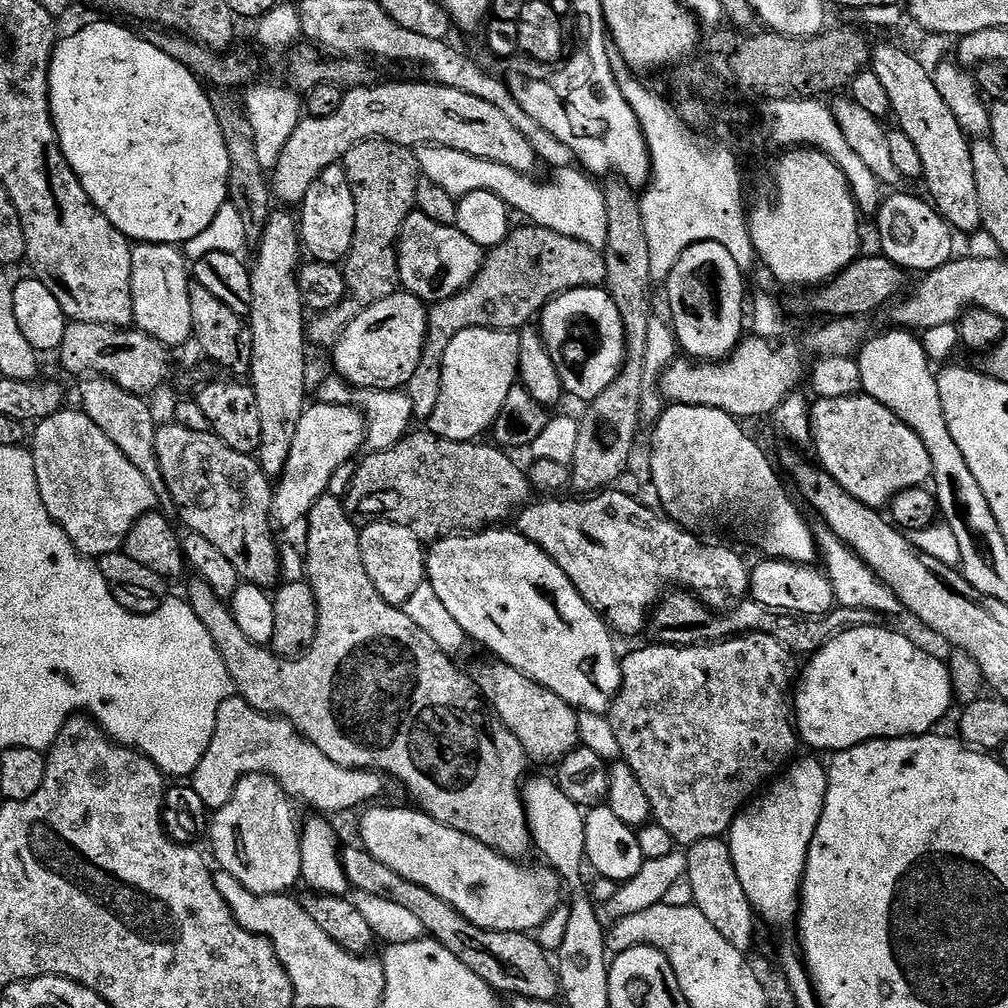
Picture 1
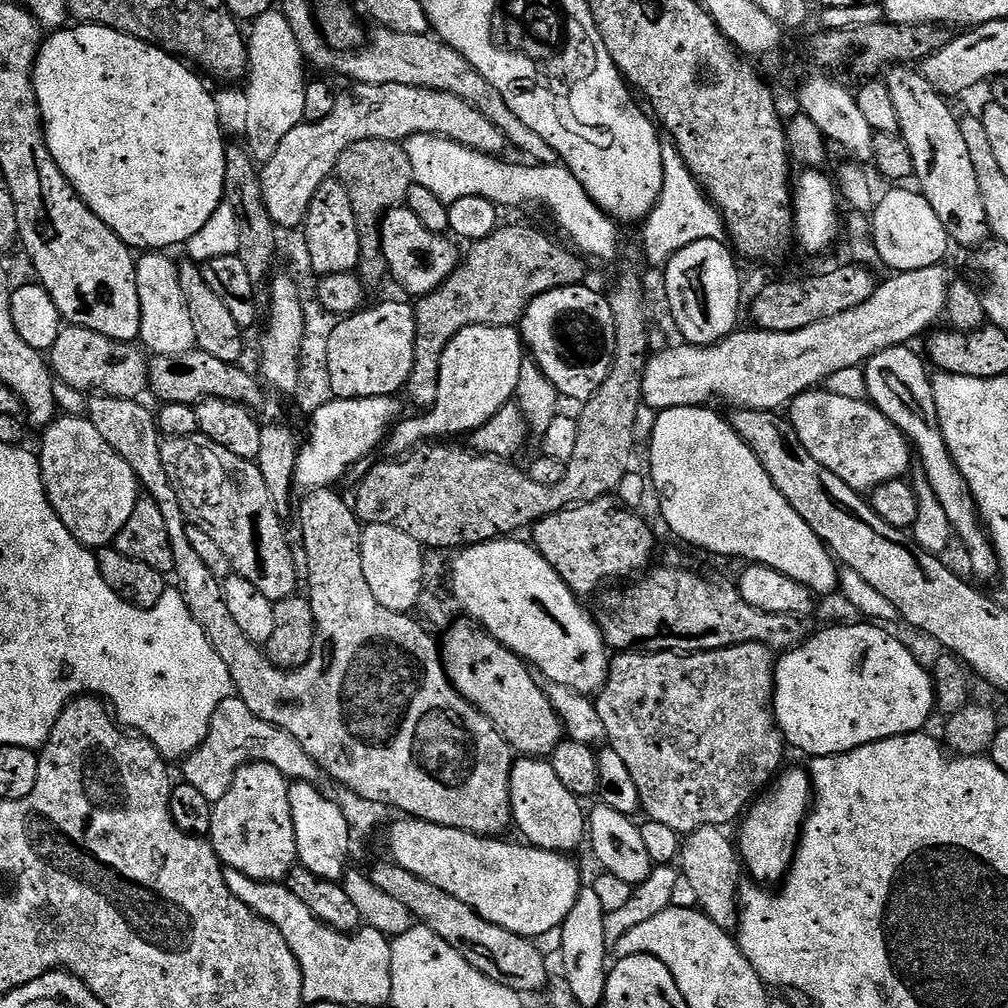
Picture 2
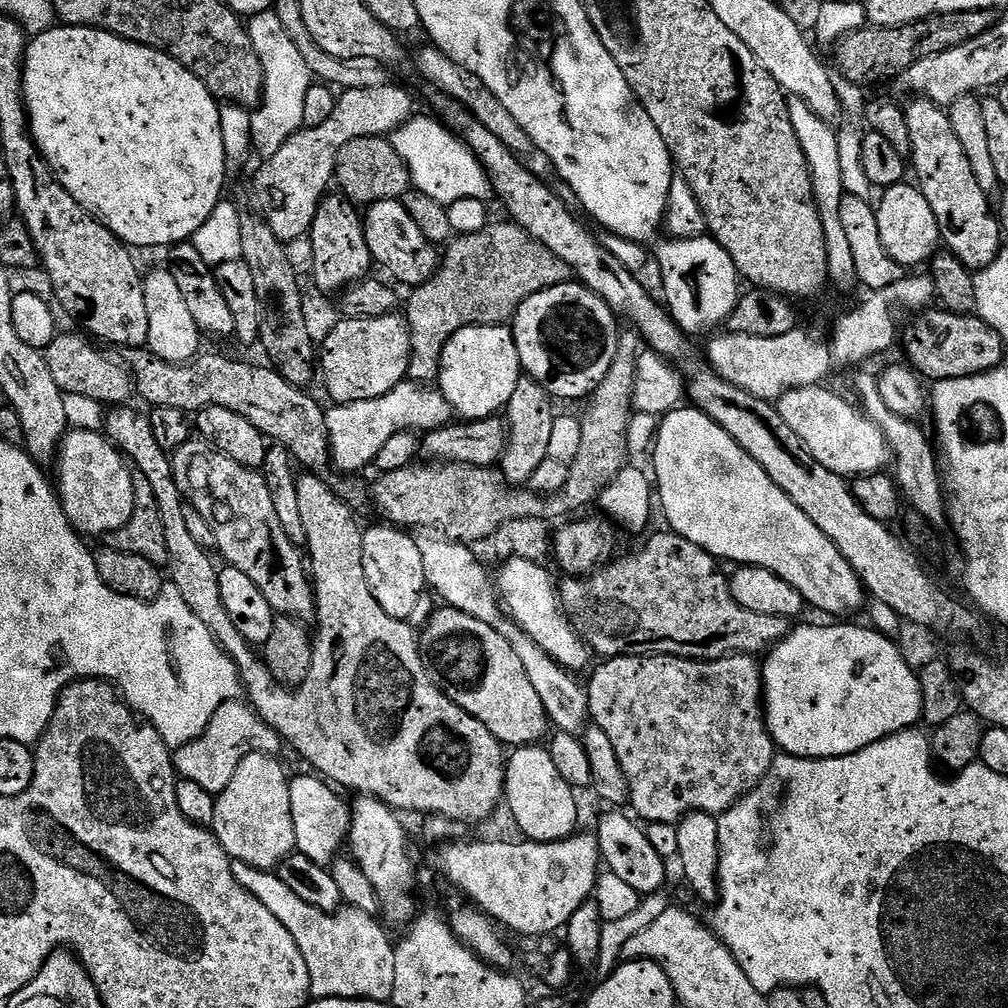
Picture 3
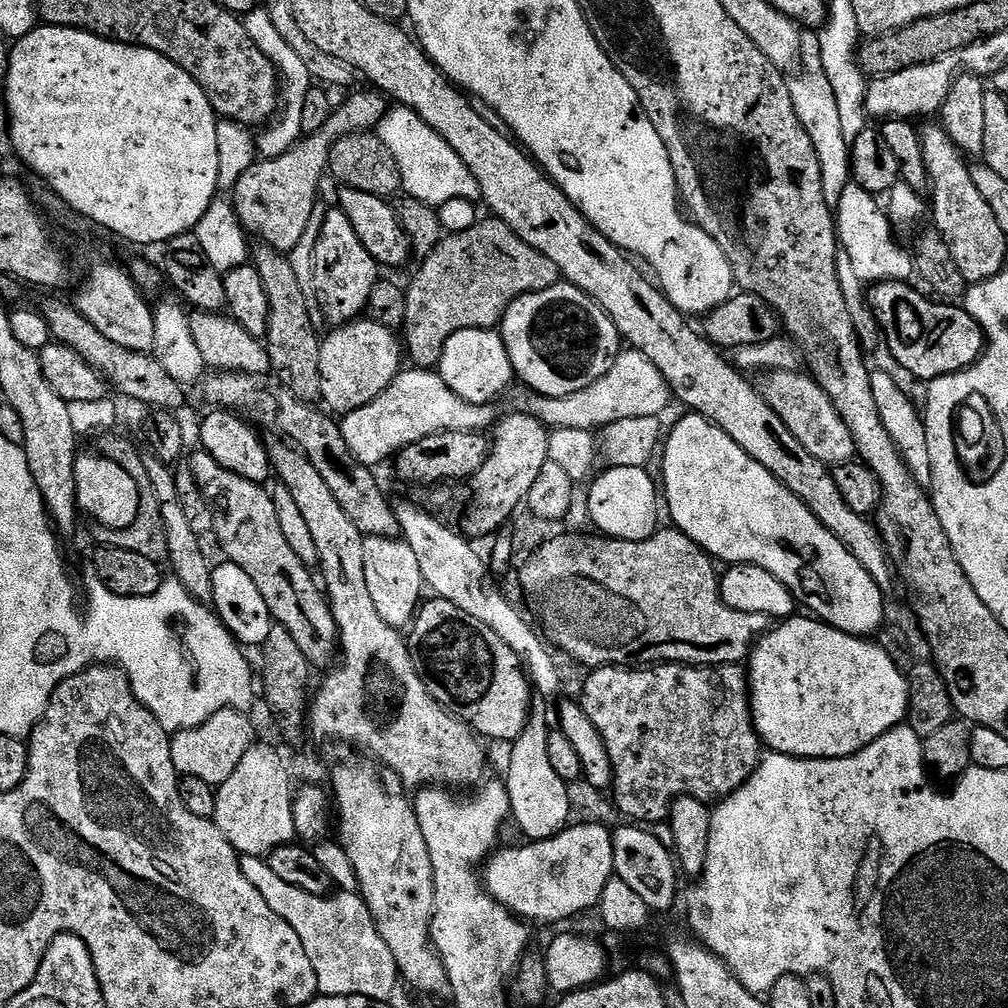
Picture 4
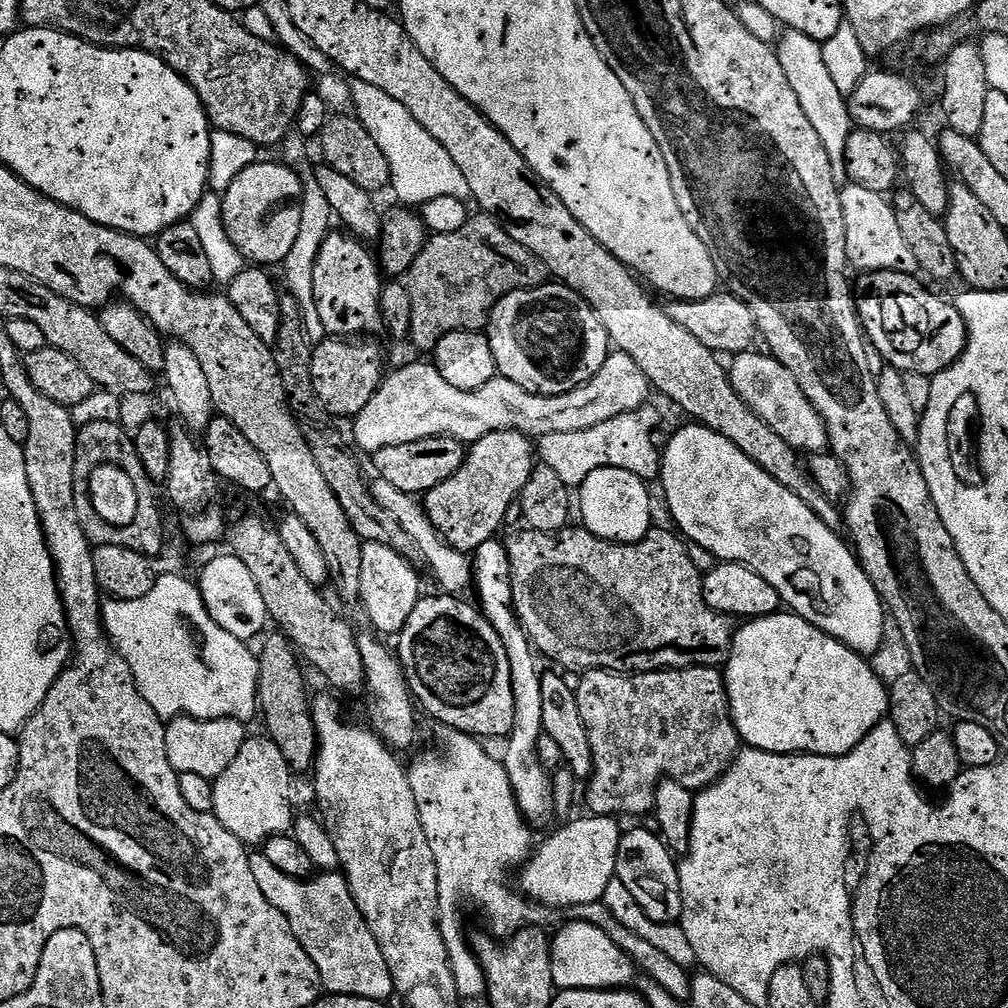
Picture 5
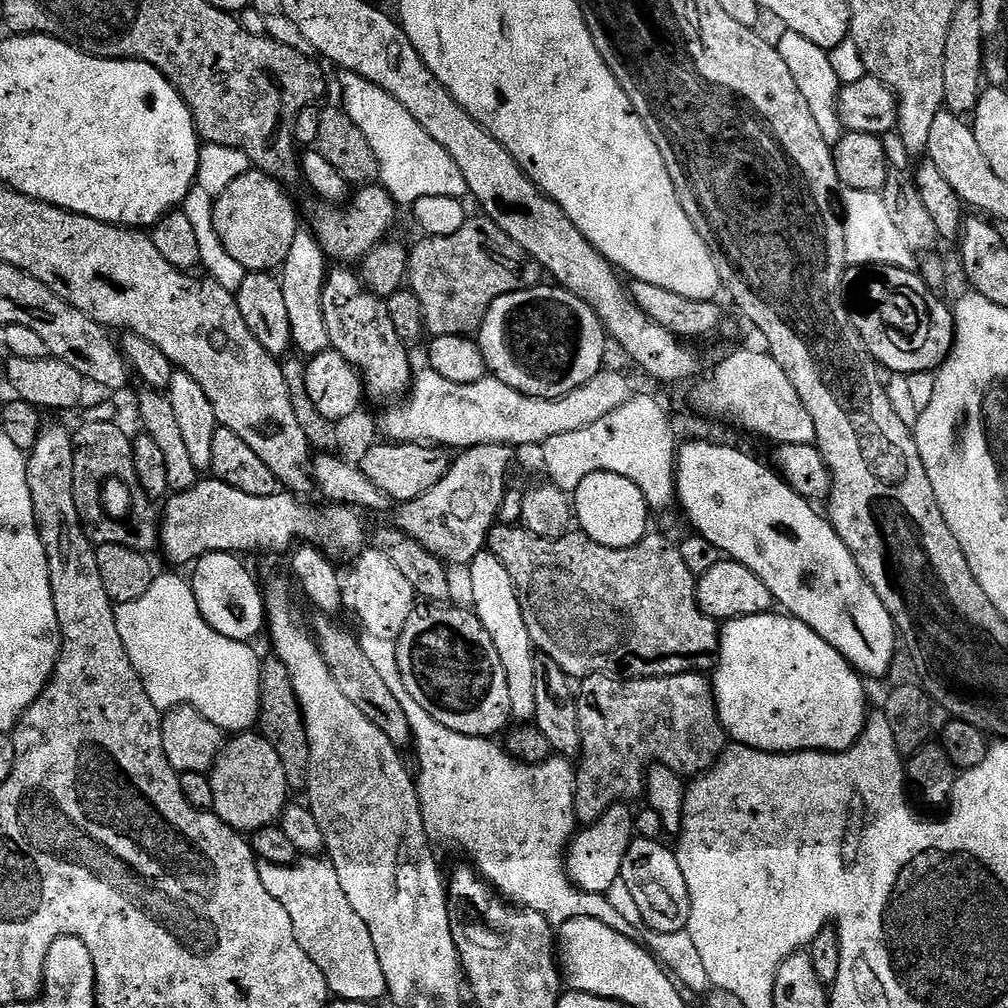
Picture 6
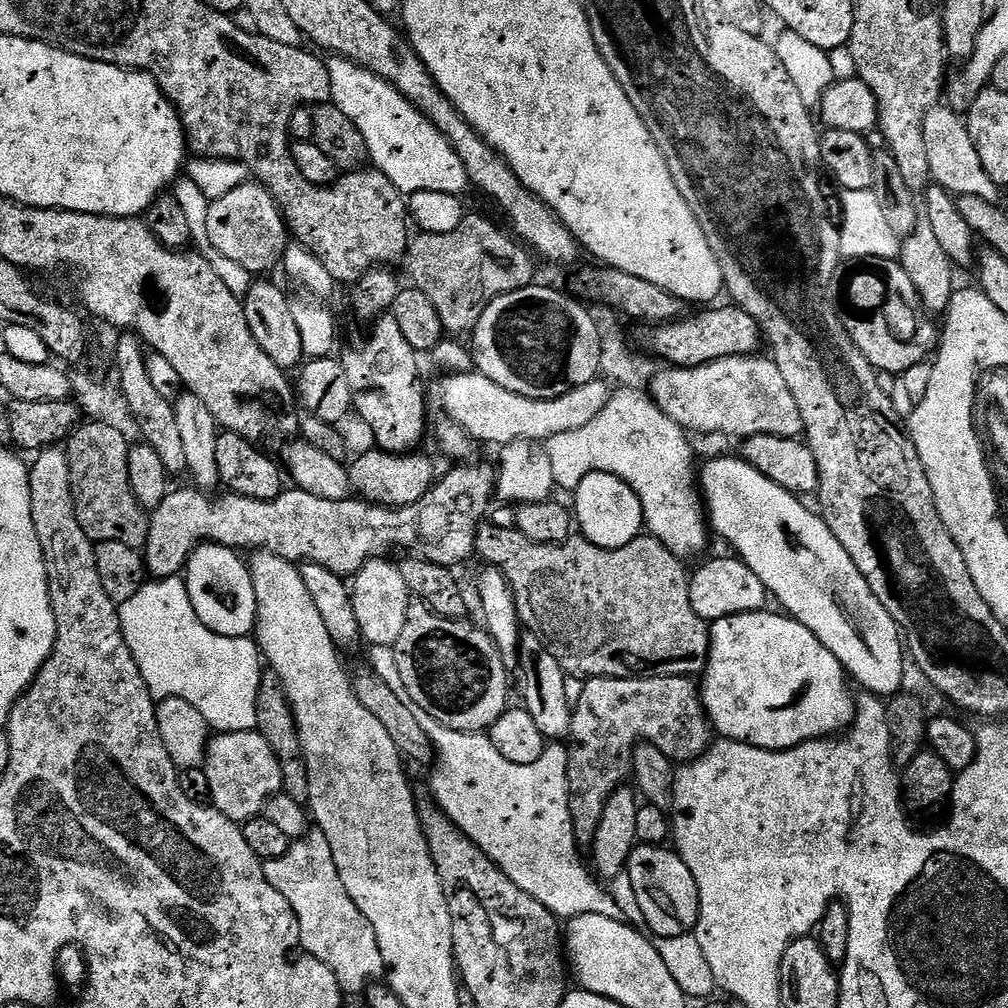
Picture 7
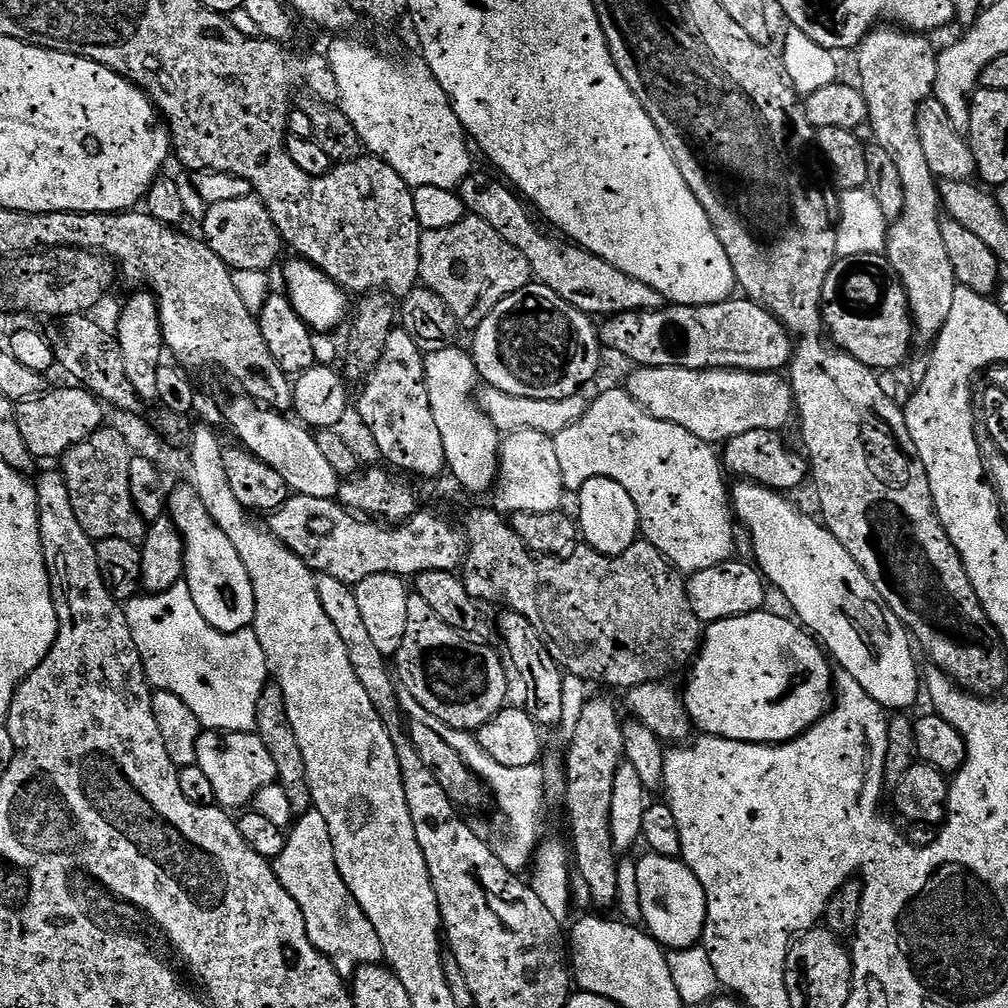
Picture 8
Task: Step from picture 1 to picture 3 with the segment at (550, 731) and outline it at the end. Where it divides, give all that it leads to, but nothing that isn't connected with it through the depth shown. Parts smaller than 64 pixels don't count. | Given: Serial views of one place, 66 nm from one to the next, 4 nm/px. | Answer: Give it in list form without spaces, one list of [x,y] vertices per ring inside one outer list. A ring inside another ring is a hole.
[[[440,606],[429,618],[424,632],[422,628],[419,638],[420,651],[424,653],[435,683],[440,685],[446,698],[462,706],[466,714],[478,718],[478,722],[482,722],[482,726],[486,726],[486,730],[490,730],[490,734],[494,734],[494,738],[498,738],[501,744],[518,749],[524,745],[539,745],[549,735],[550,721],[542,706],[542,698],[538,698],[538,693],[522,667],[522,658],[514,654],[514,646],[510,646],[510,642],[506,642],[498,630],[486,626],[486,622],[478,622],[478,618],[470,618],[470,614],[462,614],[462,610]]]

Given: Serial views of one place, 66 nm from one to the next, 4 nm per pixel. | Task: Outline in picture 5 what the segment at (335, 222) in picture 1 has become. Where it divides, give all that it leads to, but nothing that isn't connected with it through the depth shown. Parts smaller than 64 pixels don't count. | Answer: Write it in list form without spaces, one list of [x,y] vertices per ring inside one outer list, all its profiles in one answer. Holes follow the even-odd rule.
[[[332,230],[321,249],[318,250],[317,261],[314,262],[314,298],[318,308],[319,317],[328,338],[372,338],[375,332],[385,331],[382,310],[380,309],[380,295],[384,289],[385,281],[382,279],[382,269],[377,257],[367,252],[365,245],[347,231]]]

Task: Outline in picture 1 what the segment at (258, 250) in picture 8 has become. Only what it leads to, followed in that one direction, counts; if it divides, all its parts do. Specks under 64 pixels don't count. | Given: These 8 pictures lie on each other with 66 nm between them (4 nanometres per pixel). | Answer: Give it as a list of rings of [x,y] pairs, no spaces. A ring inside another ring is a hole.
[[[419,82],[420,84],[379,84],[373,83],[366,88],[349,88],[343,93],[341,105],[330,117],[304,118],[290,134],[290,142],[282,150],[282,158],[278,158],[276,167],[270,172],[270,187],[272,195],[281,205],[299,206],[306,198],[306,190],[314,186],[314,178],[322,174],[330,166],[343,161],[344,155],[354,145],[363,140],[389,140],[401,144],[404,148],[413,150],[426,145],[437,144],[450,150],[462,150],[474,158],[482,158],[490,162],[498,162],[502,166],[510,166],[510,170],[518,170],[525,174],[535,173],[538,159],[534,146],[522,138],[518,130],[514,130],[514,122],[498,110],[498,106],[490,106],[490,102],[482,102],[482,98],[474,98],[474,94],[462,94],[462,90],[450,90],[441,84]]]

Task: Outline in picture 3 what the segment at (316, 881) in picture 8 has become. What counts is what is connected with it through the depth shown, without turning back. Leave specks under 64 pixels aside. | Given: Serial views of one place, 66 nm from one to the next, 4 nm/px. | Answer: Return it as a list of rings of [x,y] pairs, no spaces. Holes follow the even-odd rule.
[[[233,863],[232,873],[245,890],[290,930],[294,942],[298,942],[298,950],[306,958],[306,970],[310,970],[310,990],[315,999],[391,1001],[396,949],[394,940],[384,933],[385,925],[373,913],[347,906],[338,912],[318,910],[310,902],[302,902],[272,870]]]

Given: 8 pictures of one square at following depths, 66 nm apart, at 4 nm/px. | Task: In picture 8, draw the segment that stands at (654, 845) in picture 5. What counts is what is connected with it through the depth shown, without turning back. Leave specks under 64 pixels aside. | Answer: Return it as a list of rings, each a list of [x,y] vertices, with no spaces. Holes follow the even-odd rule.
[[[645,854],[636,860],[638,876],[638,893],[641,899],[643,927],[649,936],[657,941],[665,950],[692,948],[701,943],[704,935],[704,923],[708,913],[706,894],[702,890],[702,882],[698,882],[695,874],[688,869],[683,859]]]

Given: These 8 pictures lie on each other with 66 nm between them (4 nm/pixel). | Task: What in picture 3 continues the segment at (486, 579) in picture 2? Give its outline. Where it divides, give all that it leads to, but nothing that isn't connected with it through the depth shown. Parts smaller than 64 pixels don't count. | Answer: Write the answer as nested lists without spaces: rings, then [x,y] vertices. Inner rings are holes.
[[[504,560],[499,565],[500,577],[496,576],[494,580],[502,607],[512,621],[561,667],[569,670],[584,668],[588,664],[590,649],[572,629],[571,622],[564,614],[557,585],[552,585],[552,580],[543,567],[543,563],[535,560]]]

